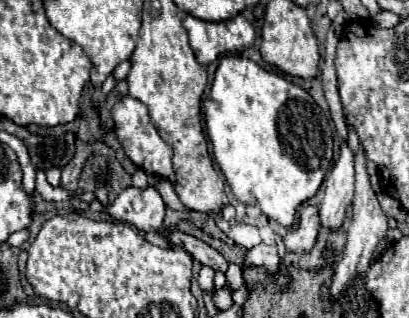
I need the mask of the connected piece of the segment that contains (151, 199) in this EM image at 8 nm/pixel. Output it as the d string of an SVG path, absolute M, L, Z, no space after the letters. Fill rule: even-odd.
M125 188L107 212L123 222L135 224L143 232L159 232L165 218L165 202L155 188Z

